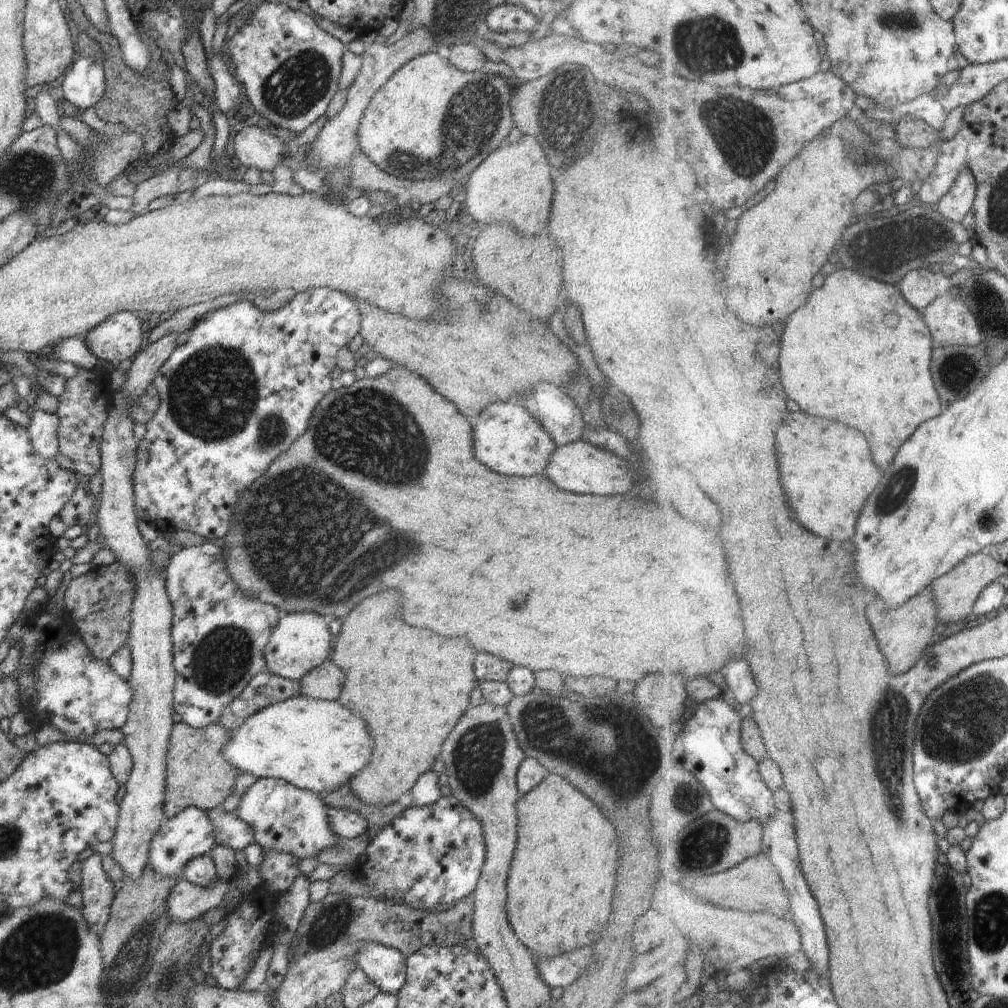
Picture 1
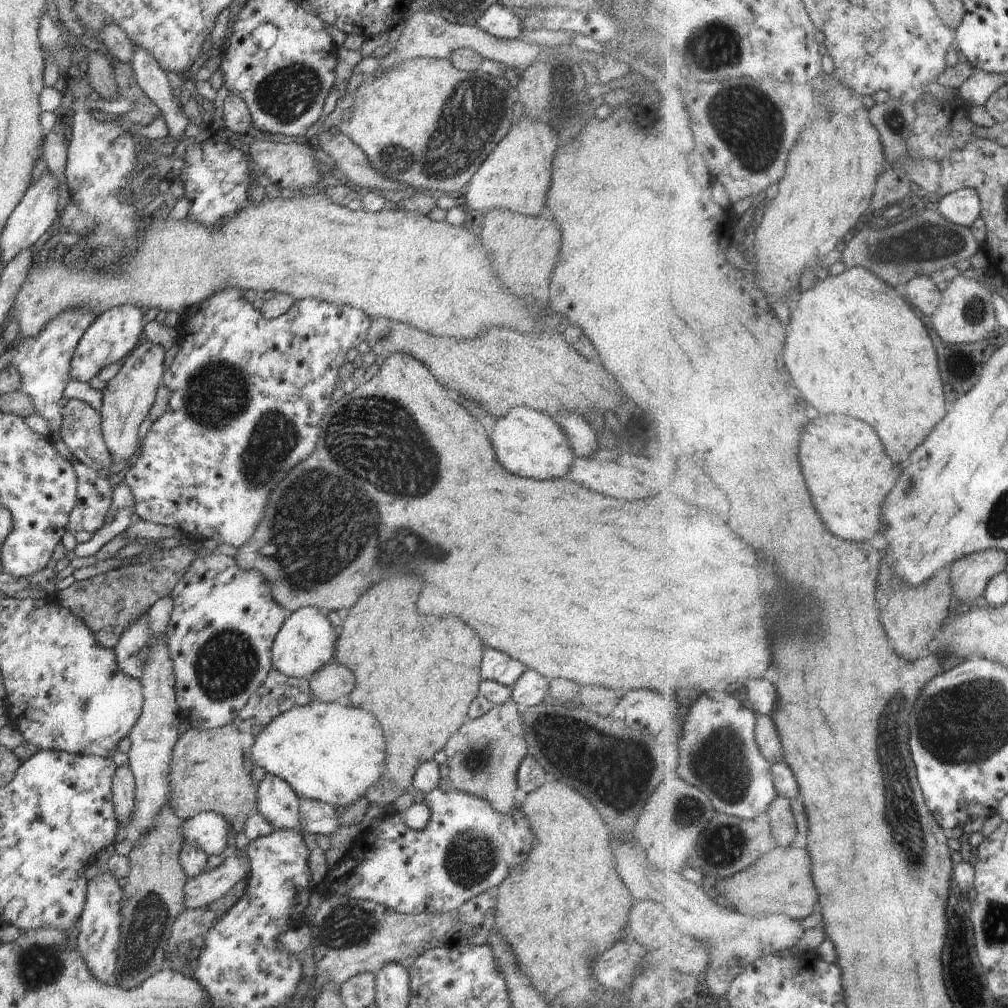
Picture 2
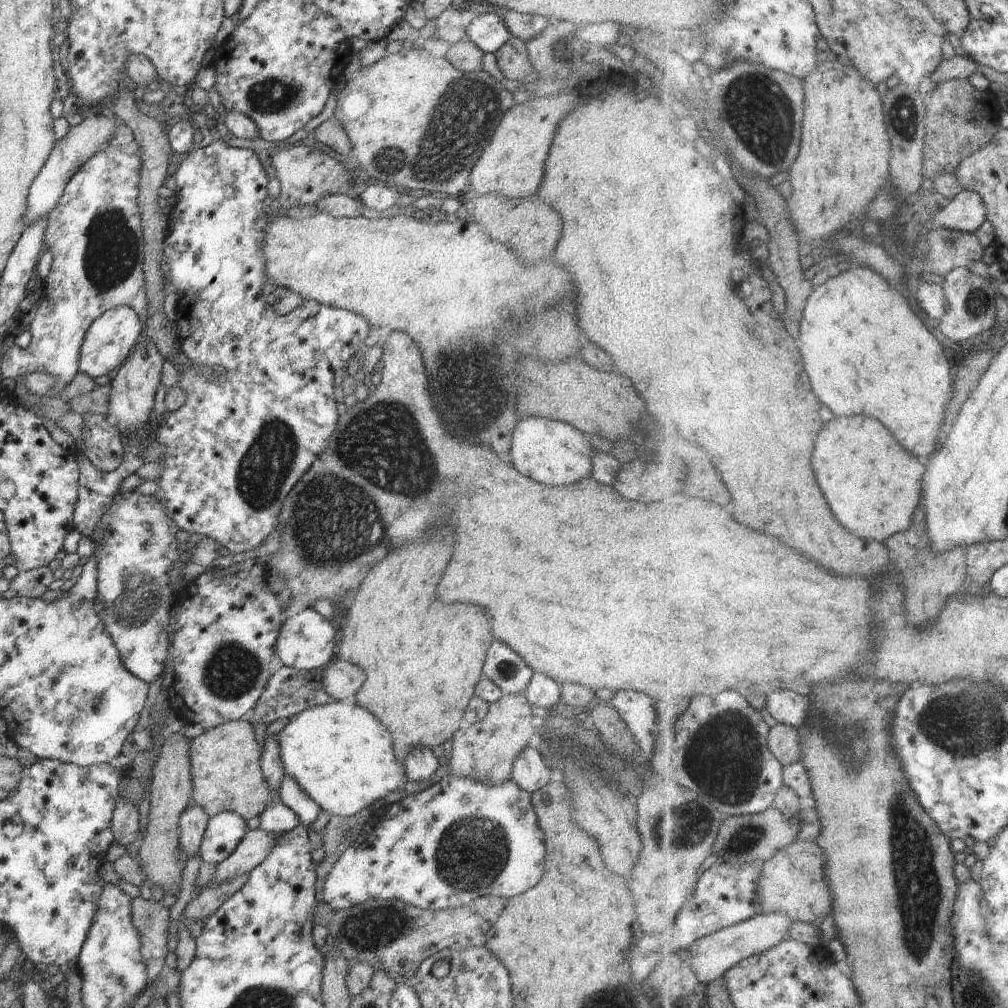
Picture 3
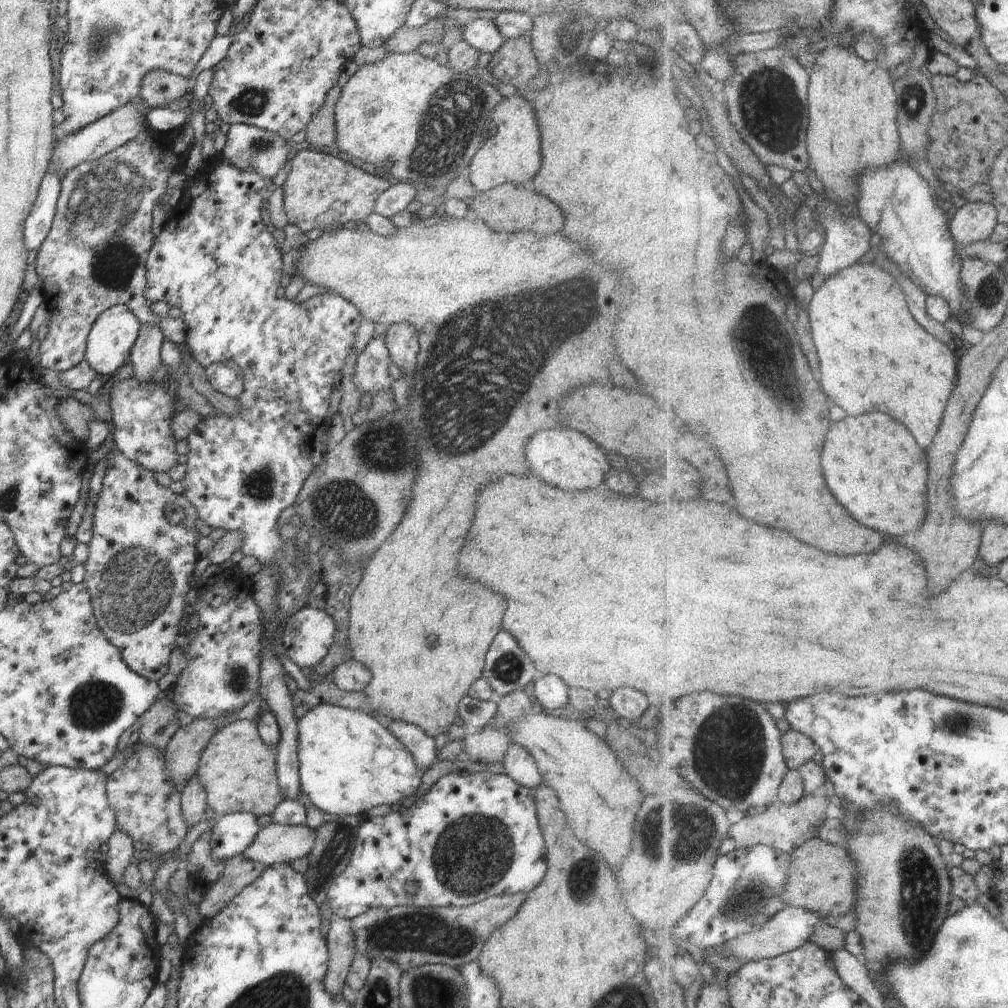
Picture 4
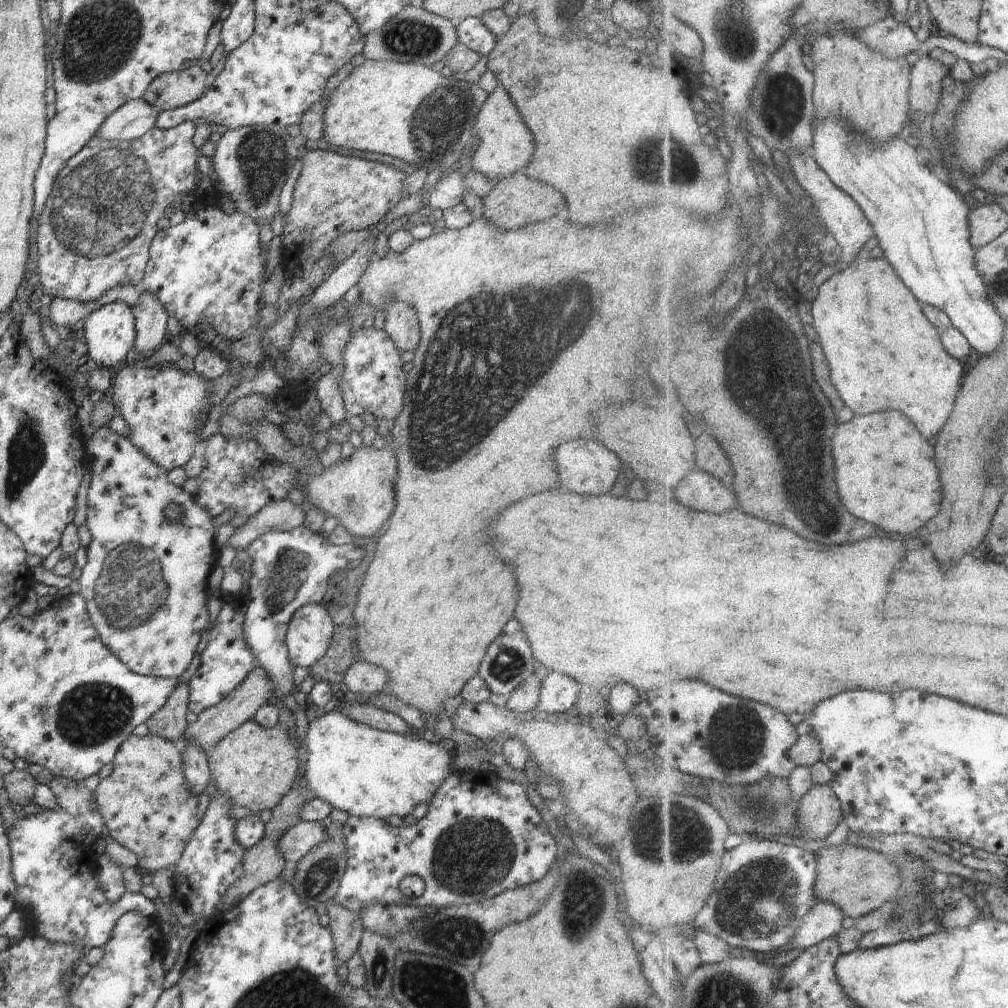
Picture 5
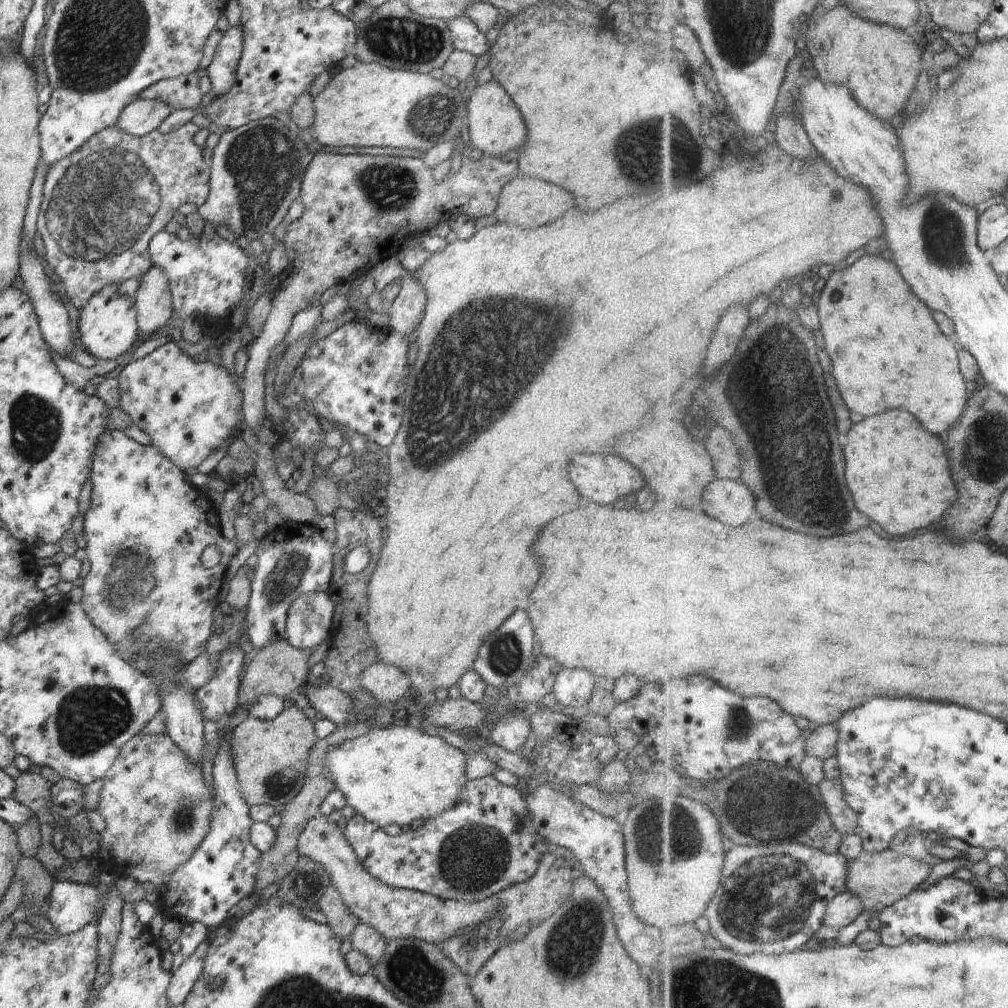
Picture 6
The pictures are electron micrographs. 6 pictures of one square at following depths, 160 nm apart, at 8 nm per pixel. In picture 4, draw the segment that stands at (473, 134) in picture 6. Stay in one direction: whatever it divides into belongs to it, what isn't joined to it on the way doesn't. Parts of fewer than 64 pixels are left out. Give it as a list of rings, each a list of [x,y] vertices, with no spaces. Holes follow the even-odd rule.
[[[518,94],[504,97],[492,109],[491,120],[496,126],[469,164],[469,178],[476,192],[490,190],[504,182],[526,182],[538,172],[542,164],[540,129],[536,126],[533,106],[525,98]]]

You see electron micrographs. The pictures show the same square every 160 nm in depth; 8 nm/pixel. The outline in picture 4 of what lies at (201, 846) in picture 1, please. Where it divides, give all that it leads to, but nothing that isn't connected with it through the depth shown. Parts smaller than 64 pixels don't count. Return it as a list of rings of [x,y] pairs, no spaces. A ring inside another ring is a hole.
[[[250,813],[221,815],[210,831],[213,857],[228,860],[230,857],[243,854],[261,829],[256,820],[257,816]]]

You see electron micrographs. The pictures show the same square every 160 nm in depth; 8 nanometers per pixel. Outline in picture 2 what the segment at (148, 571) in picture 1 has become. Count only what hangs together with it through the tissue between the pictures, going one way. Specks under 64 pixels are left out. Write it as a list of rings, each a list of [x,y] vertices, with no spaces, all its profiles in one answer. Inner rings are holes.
[[[150,341],[140,344],[124,358],[119,372],[106,383],[102,391],[102,406],[99,408],[101,429],[106,446],[116,461],[132,461],[138,454],[138,428],[144,422],[144,418],[149,416],[157,390],[163,382],[165,352],[162,347]],[[171,596],[157,600],[148,610],[146,620],[151,626],[155,638],[149,647],[147,665],[145,666],[142,678],[139,680],[143,686],[143,707],[140,718],[129,732],[131,747],[127,753],[129,767],[133,772],[135,788],[135,807],[129,822],[141,837],[147,833],[161,809],[161,806],[168,800],[170,788],[169,773],[171,770],[171,756],[173,746],[178,740],[178,726],[182,720],[180,708],[175,695],[175,674],[172,659],[166,644],[162,641],[162,635],[166,633],[171,614],[174,608]]]

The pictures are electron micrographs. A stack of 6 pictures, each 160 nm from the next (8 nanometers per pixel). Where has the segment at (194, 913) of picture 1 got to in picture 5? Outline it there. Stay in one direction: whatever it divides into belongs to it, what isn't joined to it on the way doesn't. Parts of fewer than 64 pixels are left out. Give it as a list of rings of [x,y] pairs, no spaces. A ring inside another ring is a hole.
[[[300,821],[279,840],[279,855],[286,861],[298,862],[315,846],[329,840],[327,829],[318,821]]]

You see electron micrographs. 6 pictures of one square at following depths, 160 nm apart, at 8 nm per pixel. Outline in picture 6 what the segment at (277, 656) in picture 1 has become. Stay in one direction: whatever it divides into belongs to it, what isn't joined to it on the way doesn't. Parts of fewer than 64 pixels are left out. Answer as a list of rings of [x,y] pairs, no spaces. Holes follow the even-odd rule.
[[[324,591],[301,594],[289,606],[287,614],[286,640],[297,649],[312,653],[324,639],[328,639],[334,618],[335,604]]]

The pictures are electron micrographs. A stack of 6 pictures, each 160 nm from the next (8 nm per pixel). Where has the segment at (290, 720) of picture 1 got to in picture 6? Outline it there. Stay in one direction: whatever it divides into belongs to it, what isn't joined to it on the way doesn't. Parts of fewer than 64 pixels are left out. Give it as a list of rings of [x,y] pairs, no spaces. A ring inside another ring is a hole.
[[[398,721],[385,727],[372,728],[366,734],[346,741],[329,752],[326,762],[328,776],[343,794],[347,805],[380,828],[387,824],[408,826],[418,818],[425,821],[436,818],[459,801],[465,783],[469,781],[466,774],[466,754],[455,749],[438,734],[422,729],[412,721],[405,725]]]

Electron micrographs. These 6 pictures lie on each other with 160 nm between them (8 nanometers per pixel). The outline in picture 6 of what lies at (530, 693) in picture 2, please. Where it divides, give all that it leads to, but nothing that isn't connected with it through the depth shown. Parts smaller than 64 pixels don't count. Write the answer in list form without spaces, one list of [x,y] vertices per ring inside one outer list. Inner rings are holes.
[[[562,668],[556,675],[552,691],[564,706],[584,706],[588,704],[596,684],[595,676],[585,668]]]

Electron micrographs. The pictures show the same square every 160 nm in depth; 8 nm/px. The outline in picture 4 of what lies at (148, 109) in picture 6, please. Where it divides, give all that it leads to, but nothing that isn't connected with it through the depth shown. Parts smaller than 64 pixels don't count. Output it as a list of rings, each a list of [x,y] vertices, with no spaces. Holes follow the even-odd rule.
[[[140,101],[128,103],[107,114],[105,117],[98,119],[96,122],[89,124],[86,128],[64,137],[62,140],[58,140],[53,150],[48,171],[56,171],[63,178],[72,167],[86,161],[91,161],[92,159],[99,159],[116,147],[130,142],[140,132],[146,130],[145,126],[147,122],[145,116],[147,110],[148,107]]]

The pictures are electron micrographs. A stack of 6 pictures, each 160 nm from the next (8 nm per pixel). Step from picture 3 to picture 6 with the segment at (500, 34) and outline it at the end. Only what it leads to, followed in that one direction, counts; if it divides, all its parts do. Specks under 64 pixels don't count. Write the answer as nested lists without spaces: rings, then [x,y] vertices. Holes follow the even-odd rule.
[[[465,14],[447,21],[453,47],[479,57],[489,49],[485,34]]]

